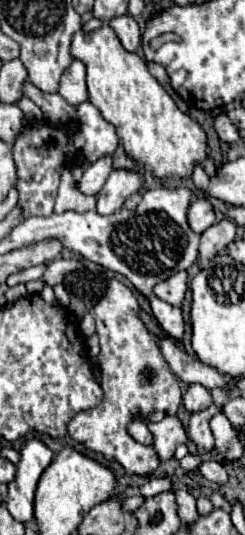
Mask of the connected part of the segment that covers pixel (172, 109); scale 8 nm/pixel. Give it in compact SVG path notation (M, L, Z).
M108 23L92 33L80 29L72 39L70 53L86 65L90 103L116 127L126 153L150 169L156 179L186 177L192 173L194 161L206 157L206 133L202 127L176 107L172 97L150 75L146 61L120 45L120 39Z

